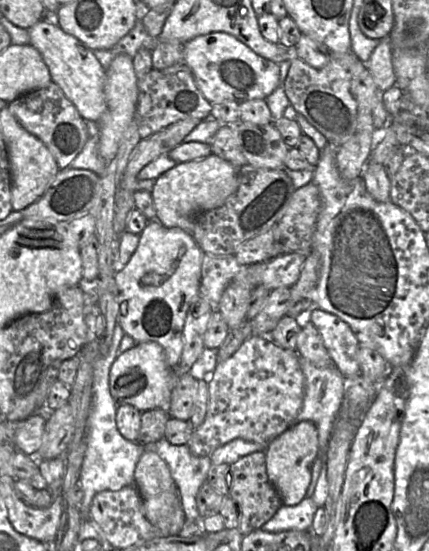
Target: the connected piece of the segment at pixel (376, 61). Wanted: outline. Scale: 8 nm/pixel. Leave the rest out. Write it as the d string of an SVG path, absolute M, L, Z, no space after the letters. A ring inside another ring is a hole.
M389 38L381 39L369 60L364 63L380 91L384 92L395 85L396 79L392 67L391 42Z

